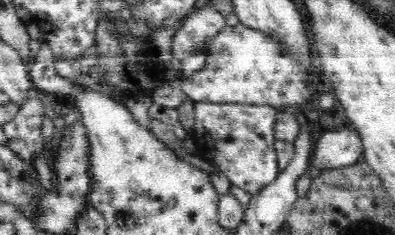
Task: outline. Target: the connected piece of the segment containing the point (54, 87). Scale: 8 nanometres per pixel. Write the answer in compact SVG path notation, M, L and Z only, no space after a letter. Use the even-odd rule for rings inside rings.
M51 46L43 47L36 53L35 61L29 65L29 78L33 82L34 89L47 95L60 93L61 95L77 96L82 93L82 87L76 85L69 78L57 74L53 63L56 59L51 51Z

